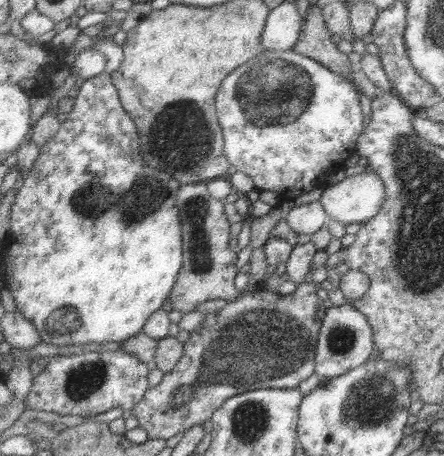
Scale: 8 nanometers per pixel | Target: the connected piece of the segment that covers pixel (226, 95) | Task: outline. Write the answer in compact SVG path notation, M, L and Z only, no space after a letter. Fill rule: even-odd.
M266 50L253 60L237 68L222 85L222 93L218 95L218 109L222 117L222 127L225 129L225 138L227 153L234 167L238 171L243 171L252 178L253 184L258 191L274 191L280 199L280 202L293 201L303 193L308 193L312 189L324 187L327 185L328 177L334 174L340 167L344 166L345 161L356 151L357 139L364 131L364 115L360 105L360 90L352 81L330 72L324 65L318 64L318 61L305 57L294 50L272 51Z

